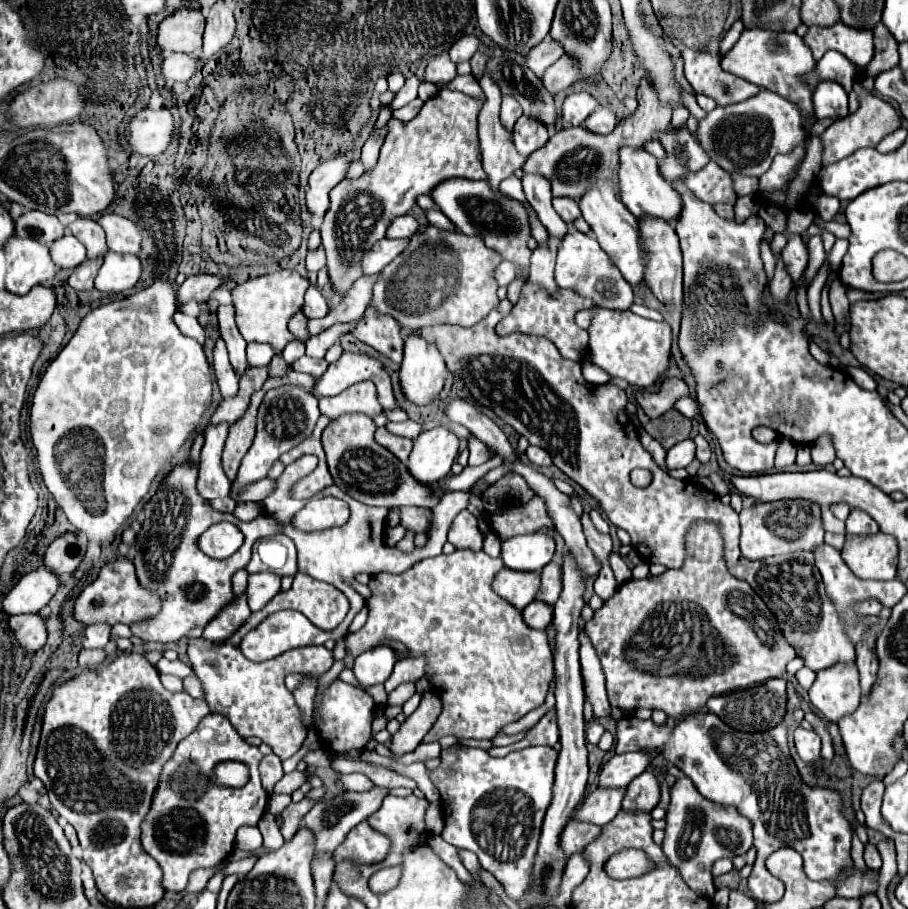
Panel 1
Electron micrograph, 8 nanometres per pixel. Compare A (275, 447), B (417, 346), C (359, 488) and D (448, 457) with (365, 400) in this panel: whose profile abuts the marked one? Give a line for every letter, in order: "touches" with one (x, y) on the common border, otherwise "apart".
A: touches (318, 407)
B: apart
C: touches (352, 412)
D: apart

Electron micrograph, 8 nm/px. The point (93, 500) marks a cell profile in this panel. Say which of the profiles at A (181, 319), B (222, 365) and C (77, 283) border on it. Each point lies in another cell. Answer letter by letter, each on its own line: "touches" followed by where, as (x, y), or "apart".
A: touches (182, 331)
B: touches (212, 371)
C: apart

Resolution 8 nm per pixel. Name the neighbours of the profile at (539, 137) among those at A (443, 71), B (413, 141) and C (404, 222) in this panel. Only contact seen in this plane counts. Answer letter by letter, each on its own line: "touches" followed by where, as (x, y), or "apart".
A: apart
B: apart
C: apart

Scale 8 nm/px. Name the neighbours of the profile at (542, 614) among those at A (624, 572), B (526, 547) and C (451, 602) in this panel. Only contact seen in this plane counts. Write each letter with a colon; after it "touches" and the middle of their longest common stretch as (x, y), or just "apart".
A: apart
B: apart
C: touches (528, 625)

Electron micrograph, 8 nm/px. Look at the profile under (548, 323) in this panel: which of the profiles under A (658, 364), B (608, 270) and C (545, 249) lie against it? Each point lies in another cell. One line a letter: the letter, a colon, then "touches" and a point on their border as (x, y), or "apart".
A: touches (588, 340)
B: touches (578, 293)
C: touches (542, 287)

